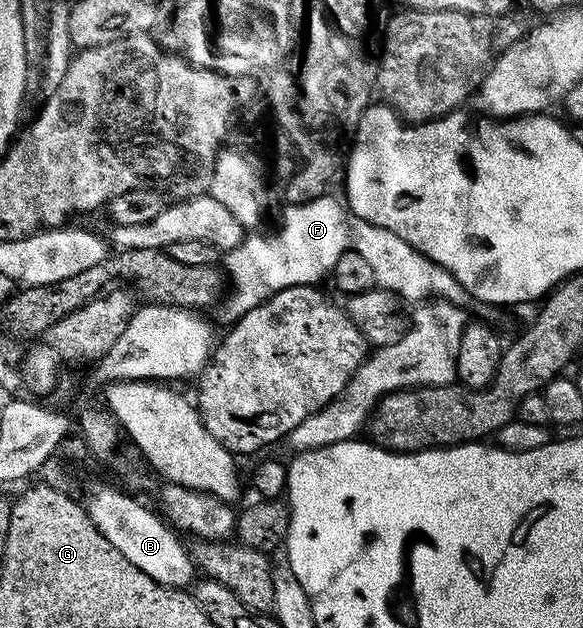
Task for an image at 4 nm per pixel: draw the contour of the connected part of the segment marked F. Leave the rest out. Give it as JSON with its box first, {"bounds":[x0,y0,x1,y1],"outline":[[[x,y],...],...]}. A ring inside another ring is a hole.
{"bounds":[215,194,466,325],"outline":[[[328,194],[298,202],[298,207],[286,209],[285,228],[281,235],[249,233],[234,251],[224,252],[223,271],[228,282],[233,282],[233,295],[226,294],[216,304],[215,310],[225,325],[236,323],[251,309],[283,289],[320,284],[320,279],[332,272],[335,261],[339,261],[341,254],[348,250],[358,251],[367,257],[375,269],[380,290],[395,293],[410,304],[421,305],[426,301],[460,304],[461,298],[466,298],[465,288],[446,267],[440,267],[407,241],[403,241],[403,237],[387,229],[376,227],[362,218],[349,219],[350,212],[346,204],[333,198],[332,194]]]}

